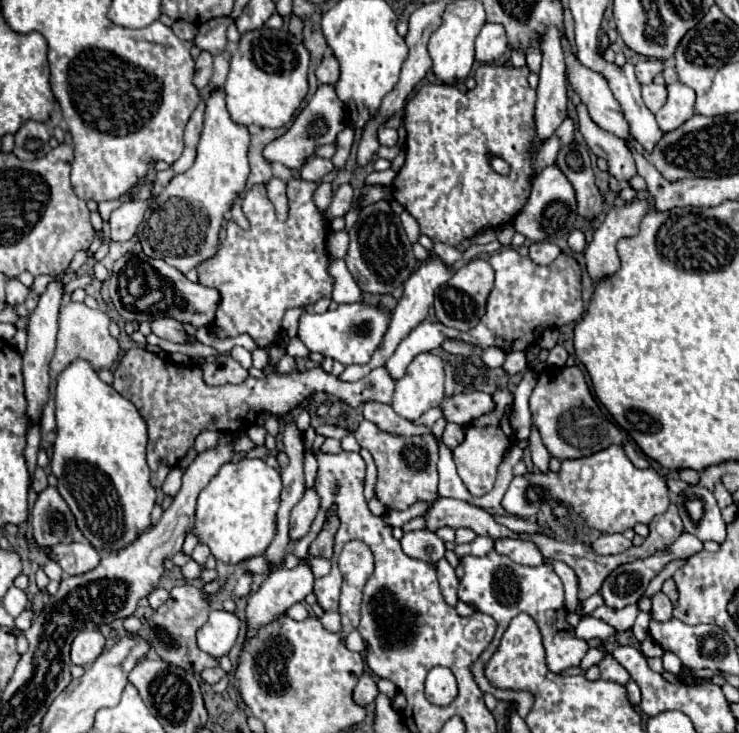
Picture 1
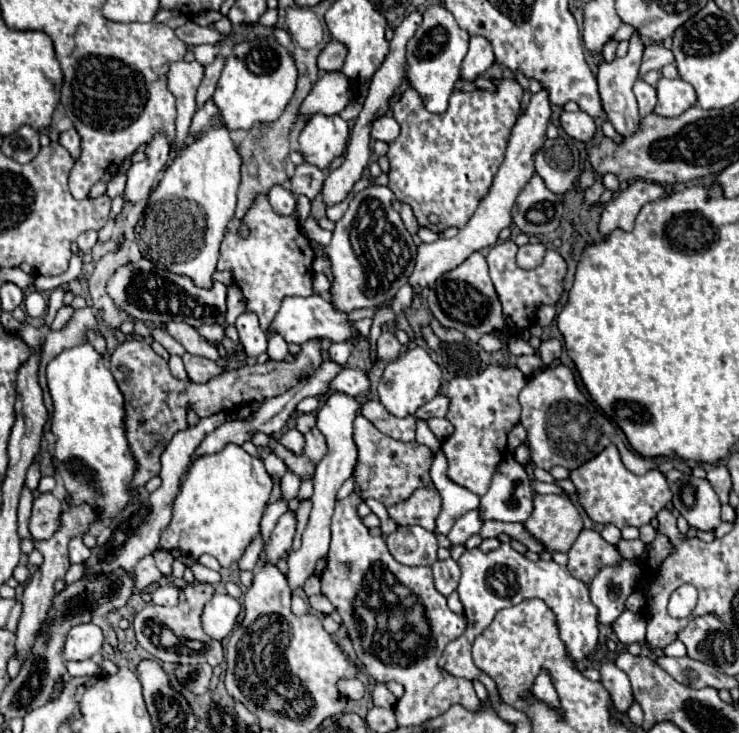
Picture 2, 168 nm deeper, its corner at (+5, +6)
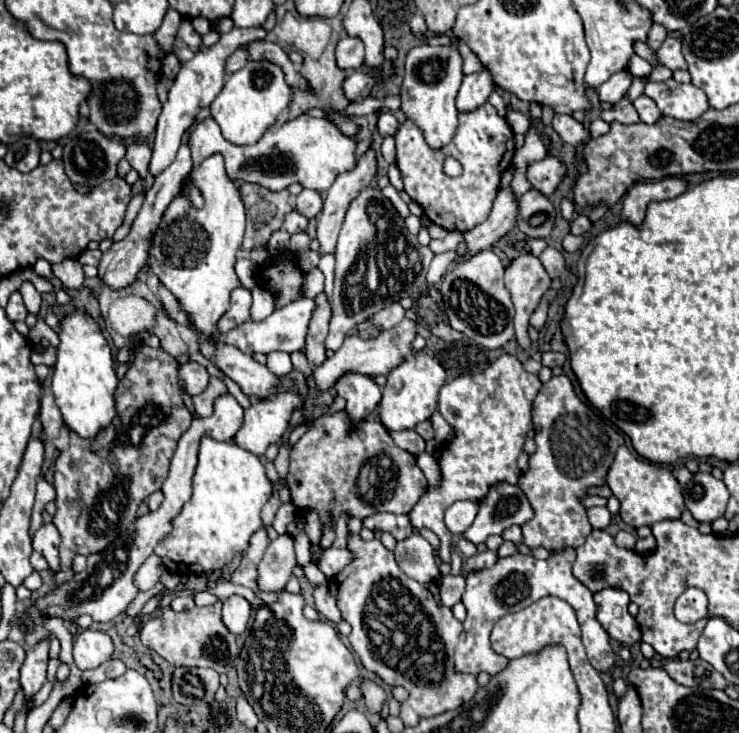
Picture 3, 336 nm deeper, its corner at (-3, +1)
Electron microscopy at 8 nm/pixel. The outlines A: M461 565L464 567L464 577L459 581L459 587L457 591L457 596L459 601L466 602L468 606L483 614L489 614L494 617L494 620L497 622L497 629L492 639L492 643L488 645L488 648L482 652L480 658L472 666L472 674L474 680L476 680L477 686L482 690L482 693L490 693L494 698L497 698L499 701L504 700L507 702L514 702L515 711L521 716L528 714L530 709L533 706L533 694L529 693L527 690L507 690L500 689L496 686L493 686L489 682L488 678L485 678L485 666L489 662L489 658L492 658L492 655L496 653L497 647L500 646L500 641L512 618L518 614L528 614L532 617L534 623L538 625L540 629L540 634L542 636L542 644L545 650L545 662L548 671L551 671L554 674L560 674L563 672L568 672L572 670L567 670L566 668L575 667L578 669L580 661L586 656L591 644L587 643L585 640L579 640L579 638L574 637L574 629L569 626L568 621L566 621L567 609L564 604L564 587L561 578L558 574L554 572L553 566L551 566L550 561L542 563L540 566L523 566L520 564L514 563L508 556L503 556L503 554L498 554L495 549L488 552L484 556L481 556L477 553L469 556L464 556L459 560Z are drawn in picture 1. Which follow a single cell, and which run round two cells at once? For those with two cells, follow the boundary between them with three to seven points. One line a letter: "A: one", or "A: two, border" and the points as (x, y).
A: one

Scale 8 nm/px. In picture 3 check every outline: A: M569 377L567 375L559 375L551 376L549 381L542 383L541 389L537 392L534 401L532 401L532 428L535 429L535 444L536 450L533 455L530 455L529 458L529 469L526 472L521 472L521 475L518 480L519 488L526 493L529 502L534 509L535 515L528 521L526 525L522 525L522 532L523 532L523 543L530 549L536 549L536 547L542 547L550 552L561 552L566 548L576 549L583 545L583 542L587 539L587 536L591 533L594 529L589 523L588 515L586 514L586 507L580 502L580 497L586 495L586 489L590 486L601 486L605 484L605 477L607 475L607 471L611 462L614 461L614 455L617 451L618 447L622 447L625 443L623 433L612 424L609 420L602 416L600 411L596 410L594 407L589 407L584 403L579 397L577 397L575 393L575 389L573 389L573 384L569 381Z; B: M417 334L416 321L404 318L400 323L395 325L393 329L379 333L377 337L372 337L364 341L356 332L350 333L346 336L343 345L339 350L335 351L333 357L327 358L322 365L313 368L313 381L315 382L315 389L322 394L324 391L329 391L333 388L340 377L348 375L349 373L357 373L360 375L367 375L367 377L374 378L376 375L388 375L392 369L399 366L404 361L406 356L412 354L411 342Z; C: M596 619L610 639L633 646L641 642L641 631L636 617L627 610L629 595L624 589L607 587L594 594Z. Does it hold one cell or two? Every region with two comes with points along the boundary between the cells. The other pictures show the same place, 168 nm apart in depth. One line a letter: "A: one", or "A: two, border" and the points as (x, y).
A: one
B: one
C: one

